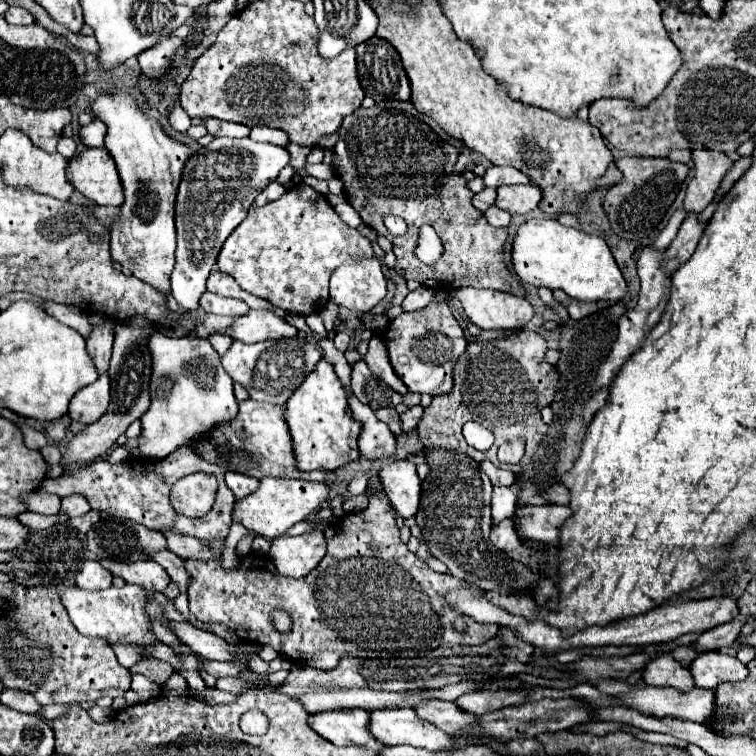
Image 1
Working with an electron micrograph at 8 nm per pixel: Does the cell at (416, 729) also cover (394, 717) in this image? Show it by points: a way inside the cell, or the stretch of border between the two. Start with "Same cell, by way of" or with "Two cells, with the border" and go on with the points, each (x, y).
Same cell, by way of (390, 725)

